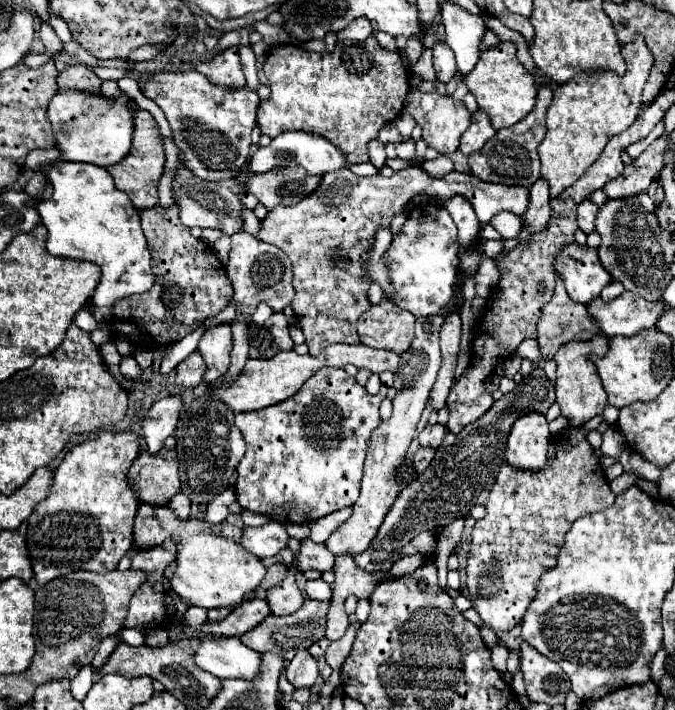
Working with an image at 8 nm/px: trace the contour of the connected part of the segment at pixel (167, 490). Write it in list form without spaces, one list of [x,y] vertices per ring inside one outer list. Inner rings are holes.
[[[162,449],[157,455],[141,451],[129,469],[129,485],[141,503],[167,505],[179,493],[179,458],[177,452]],[[147,473],[149,477],[143,477]],[[149,479],[149,489],[145,487]]]

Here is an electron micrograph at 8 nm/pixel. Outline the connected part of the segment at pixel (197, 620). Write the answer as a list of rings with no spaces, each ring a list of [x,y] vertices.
[[[191,607],[185,611],[183,615],[183,625],[189,625],[189,627],[201,627],[207,623],[207,611],[201,609],[201,607]]]

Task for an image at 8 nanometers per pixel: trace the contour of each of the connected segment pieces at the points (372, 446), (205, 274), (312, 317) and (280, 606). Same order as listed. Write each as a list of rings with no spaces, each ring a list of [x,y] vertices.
[[[445,313],[435,315],[435,317],[425,317],[415,321],[415,339],[401,355],[399,369],[395,371],[395,383],[393,387],[397,389],[397,395],[393,399],[393,413],[387,421],[381,421],[381,425],[373,431],[373,437],[369,439],[369,449],[367,449],[367,459],[363,467],[363,479],[361,479],[361,495],[357,503],[353,505],[353,515],[337,527],[337,531],[331,533],[331,537],[325,541],[325,547],[333,555],[357,555],[363,553],[373,537],[377,535],[377,529],[381,527],[381,521],[389,513],[391,505],[395,503],[395,497],[399,493],[399,479],[397,479],[397,469],[405,461],[405,453],[417,433],[417,423],[419,417],[425,409],[429,391],[435,383],[437,371],[441,367],[441,351],[439,351],[439,327],[445,321]]]
[[[155,205],[151,209],[139,211],[139,215],[151,249],[155,285],[143,295],[119,301],[113,307],[113,315],[119,319],[131,319],[141,331],[141,335],[121,333],[121,337],[149,349],[159,349],[183,339],[205,319],[215,317],[231,301],[233,287],[225,275],[221,261],[217,261],[213,247],[201,239],[195,239],[191,235],[191,229],[179,223],[177,205],[169,209]]]
[[[407,167],[395,171],[391,177],[359,177],[351,169],[339,169],[325,173],[311,197],[291,207],[277,205],[277,209],[271,209],[267,217],[261,219],[261,229],[255,237],[277,245],[293,263],[293,287],[297,293],[291,307],[309,345],[309,355],[315,357],[333,343],[359,343],[355,325],[361,313],[371,307],[367,291],[373,281],[367,277],[365,265],[377,231],[389,227],[393,217],[403,213],[405,205],[415,197],[449,201],[457,195],[473,205],[481,223],[489,223],[499,211],[521,215],[527,207],[529,189],[481,181],[473,177],[473,173],[459,171],[437,179],[425,173],[423,167]]]
[[[289,571],[285,581],[277,589],[267,591],[267,603],[273,615],[291,615],[303,605],[303,593],[295,585],[295,573]]]

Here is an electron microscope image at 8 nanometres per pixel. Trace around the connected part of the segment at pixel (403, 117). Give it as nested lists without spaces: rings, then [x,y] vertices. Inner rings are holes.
[[[401,113],[401,115],[395,119],[395,127],[399,129],[399,133],[401,133],[403,139],[409,139],[409,137],[411,137],[411,131],[413,131],[415,125],[417,125],[417,123],[415,123],[415,119],[413,119],[409,113]]]

